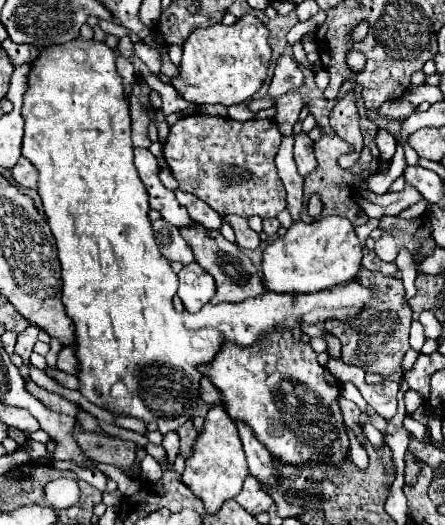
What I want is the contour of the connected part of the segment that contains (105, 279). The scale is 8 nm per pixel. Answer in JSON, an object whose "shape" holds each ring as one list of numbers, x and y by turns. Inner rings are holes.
{"shape":[[73,39,69,43,63,43,59,47,45,47,39,51,39,55,31,61,29,73,27,73,27,91,23,95,23,107,21,107,21,115,25,119,25,137,23,137,23,157,27,157,39,171,39,185,37,191,43,199,43,209,45,209,45,217,47,223,53,231,53,237,57,239,57,251,59,251,59,261,61,261,61,279,63,279,63,305,67,315,71,317,73,325,75,325,75,357,77,357,77,379,79,379,79,393,83,397,87,397,91,403,111,411,113,415,123,415,123,417,137,417,141,419,145,425,155,423,157,429,161,433,167,431,177,431,185,421,189,421,191,417,195,417,199,409,199,383,203,379,203,373,199,371,199,367,209,365,217,353,221,351,225,341,237,343,241,347,249,347,259,343,263,337,269,337,271,333,283,333,285,329,293,331,295,327,305,325,317,325,317,323,325,323,327,319,337,319,341,323,349,323,351,319,355,319,367,303,373,301,375,297,375,289,373,287,365,287,361,285,361,281,355,277,347,283,329,287,329,289,321,289,315,293,261,293,257,297,245,299,243,303,219,303,219,305,211,305,207,303,203,307,203,311,197,313,179,313,173,307,173,297,176,295,179,280,178,276,173,273,171,263,161,255,161,251,157,249,155,237,153,237,153,229,151,229,151,221,149,221,149,195,145,191,143,181,139,179,135,165,133,165,133,143,131,143,131,117,129,117,129,103,125,99,125,89,123,89,123,77,119,75,117,67,115,67,115,49,107,47,105,41,97,41,97,39],[123,381,129,389,129,395,125,399,111,399,109,389,113,383]]}

